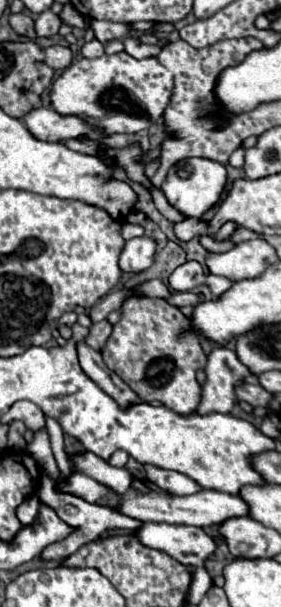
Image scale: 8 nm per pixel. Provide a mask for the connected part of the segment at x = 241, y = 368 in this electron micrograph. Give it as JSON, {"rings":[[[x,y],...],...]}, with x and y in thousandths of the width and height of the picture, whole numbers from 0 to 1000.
{"rings":[[[769,572],[740,585],[733,631],[719,638],[719,661],[705,667],[712,684],[740,680],[819,680],[840,654],[833,634],[890,618],[890,608],[854,598],[833,578],[811,572]]]}

